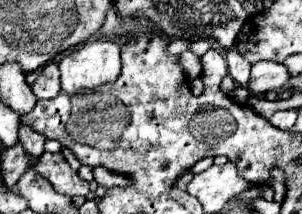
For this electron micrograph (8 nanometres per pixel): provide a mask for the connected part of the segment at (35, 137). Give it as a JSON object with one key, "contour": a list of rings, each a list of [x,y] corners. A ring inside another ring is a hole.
{"contour":[[[21,126],[19,128],[19,142],[23,144],[25,152],[29,152],[31,156],[31,162],[29,162],[29,168],[33,168],[33,164],[37,164],[37,160],[41,158],[41,154],[45,152],[43,144],[45,144],[45,136],[33,132],[29,126]]]}

